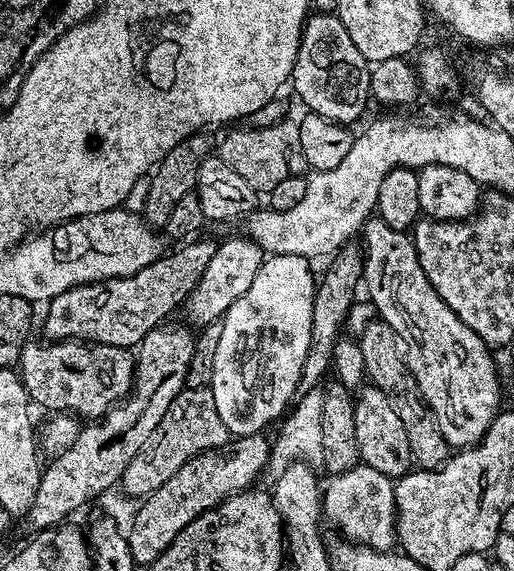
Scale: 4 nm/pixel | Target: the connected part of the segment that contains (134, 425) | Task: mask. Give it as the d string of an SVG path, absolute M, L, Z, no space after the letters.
M170 323L159 324L136 345L134 385L125 400L119 400L105 416L79 427L76 442L42 468L36 498L24 516L34 530L53 528L69 521L66 519L77 508L104 495L113 484L115 487L121 481L124 470L128 470L128 462L140 454L144 442L148 442L148 438L156 434L156 426L164 422L168 406L172 406L176 394L186 387L196 339L195 333L185 323Z

